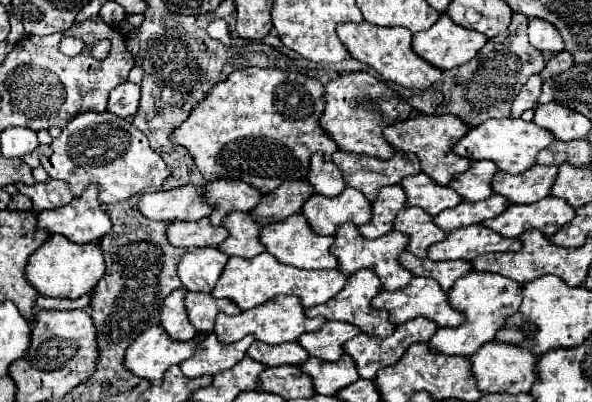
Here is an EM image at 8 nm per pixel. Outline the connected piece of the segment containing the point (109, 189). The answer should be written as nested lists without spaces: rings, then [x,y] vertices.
[[[105,111],[105,113],[81,113],[61,131],[61,135],[57,139],[53,139],[51,149],[53,149],[53,155],[41,157],[41,165],[45,167],[45,171],[53,179],[61,179],[61,181],[69,183],[73,197],[79,197],[91,183],[95,183],[101,187],[101,193],[99,193],[101,203],[121,203],[121,201],[127,201],[141,191],[145,193],[145,191],[161,189],[163,181],[171,175],[171,171],[167,169],[161,155],[151,149],[145,133],[139,131],[131,121],[119,119],[117,115],[111,115],[109,111]]]

